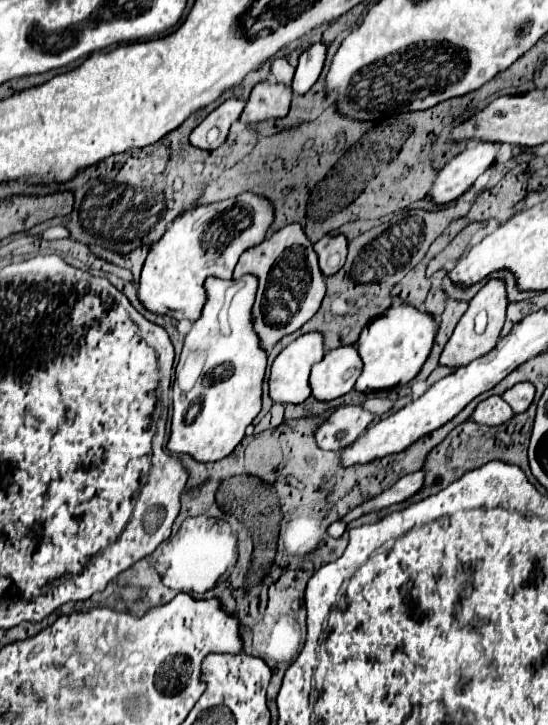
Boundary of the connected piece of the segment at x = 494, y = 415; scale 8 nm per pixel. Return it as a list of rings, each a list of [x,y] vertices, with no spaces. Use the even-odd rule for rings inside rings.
[[[489,397],[489,399],[485,399],[485,401],[481,401],[479,405],[477,405],[477,409],[473,411],[473,415],[471,415],[471,419],[475,421],[475,423],[481,423],[481,425],[489,425],[489,427],[493,427],[493,425],[499,425],[499,423],[507,423],[507,421],[511,421],[513,419],[513,411],[511,411],[511,407],[501,399],[501,397]]]

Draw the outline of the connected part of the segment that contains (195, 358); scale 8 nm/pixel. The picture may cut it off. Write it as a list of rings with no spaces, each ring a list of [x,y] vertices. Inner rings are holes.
[[[243,275],[237,281],[223,281],[217,277],[209,277],[205,283],[207,291],[207,303],[201,311],[199,321],[193,323],[191,333],[185,337],[185,347],[177,365],[177,379],[173,383],[173,417],[171,417],[171,433],[167,441],[167,449],[171,453],[179,455],[189,455],[199,463],[213,463],[229,453],[241,443],[247,425],[259,415],[261,411],[261,385],[265,377],[265,367],[267,367],[267,355],[259,347],[259,337],[253,331],[253,321],[251,321],[251,307],[255,301],[255,291],[257,291],[257,279],[253,275]],[[183,371],[189,373],[193,371],[195,383],[191,389],[181,389],[179,385],[179,375]]]

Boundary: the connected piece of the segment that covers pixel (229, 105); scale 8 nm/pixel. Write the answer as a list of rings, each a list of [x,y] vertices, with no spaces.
[[[227,99],[225,103],[221,103],[217,109],[213,109],[189,135],[189,141],[199,147],[199,149],[217,149],[227,133],[233,121],[239,119],[241,111],[245,107],[243,99]]]

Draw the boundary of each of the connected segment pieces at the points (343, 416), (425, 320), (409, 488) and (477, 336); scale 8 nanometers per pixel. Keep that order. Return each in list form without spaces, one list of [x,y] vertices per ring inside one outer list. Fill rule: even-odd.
[[[363,405],[341,407],[317,429],[317,445],[323,451],[339,451],[341,447],[353,443],[373,419],[375,415],[363,409]]]
[[[411,305],[389,307],[381,317],[371,321],[359,335],[357,351],[363,361],[363,369],[355,383],[355,391],[369,393],[409,383],[421,371],[427,355],[431,353],[435,333],[437,323],[429,313],[421,313]]]
[[[423,471],[409,473],[403,479],[399,479],[391,489],[383,491],[379,497],[367,501],[367,503],[359,505],[357,509],[353,509],[351,513],[347,513],[343,517],[343,521],[351,523],[353,520],[361,517],[363,513],[369,513],[369,511],[375,511],[375,509],[383,509],[383,507],[389,507],[389,505],[395,505],[395,503],[403,503],[409,497],[413,497],[421,487],[423,487]]]
[[[489,279],[487,285],[473,297],[473,301],[469,303],[469,309],[465,311],[465,315],[457,323],[451,339],[443,347],[439,365],[459,369],[459,367],[469,365],[473,359],[483,357],[485,353],[489,353],[499,341],[499,333],[501,333],[503,323],[505,323],[505,309],[507,309],[507,297],[505,297],[503,281]]]

